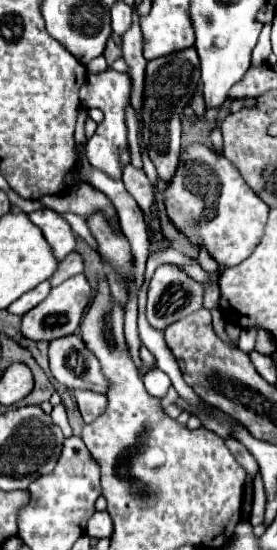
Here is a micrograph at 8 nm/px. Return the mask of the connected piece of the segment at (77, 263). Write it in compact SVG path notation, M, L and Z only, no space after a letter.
M78 253L66 255L66 259L62 259L62 261L58 263L58 269L56 269L54 275L50 277L52 287L54 287L54 285L60 285L62 281L66 281L66 279L78 275L78 273L82 273L82 269L84 269L84 263L82 263L82 257L80 257Z

